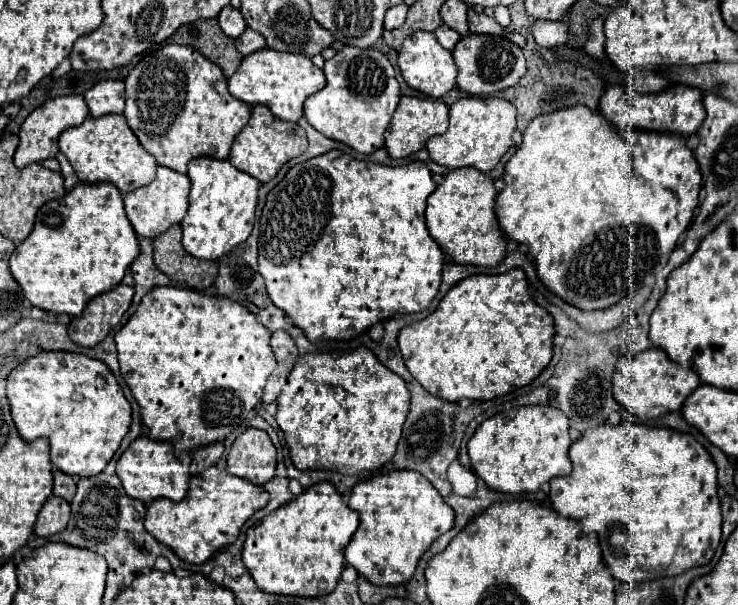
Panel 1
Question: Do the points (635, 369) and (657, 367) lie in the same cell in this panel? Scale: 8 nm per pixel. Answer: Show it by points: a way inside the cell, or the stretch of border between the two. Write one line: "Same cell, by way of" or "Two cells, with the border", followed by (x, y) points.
Same cell, by way of (646, 367)

